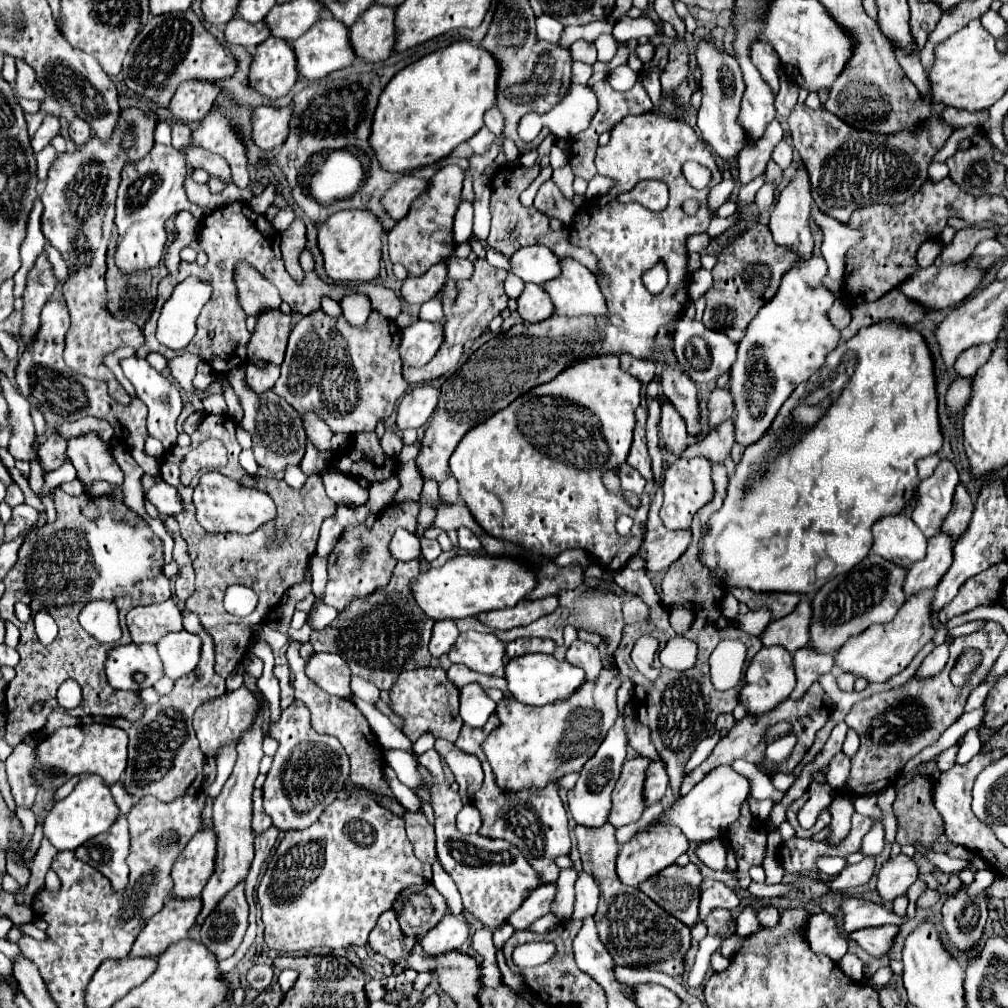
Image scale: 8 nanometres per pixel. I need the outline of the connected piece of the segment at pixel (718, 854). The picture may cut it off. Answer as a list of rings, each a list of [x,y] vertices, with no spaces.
[[[715,837],[715,839],[711,839],[711,841],[701,843],[701,845],[695,849],[695,855],[697,855],[697,859],[699,859],[701,863],[705,863],[705,865],[711,867],[711,869],[717,869],[717,871],[723,871],[723,869],[725,869],[727,849],[725,849],[721,837]]]

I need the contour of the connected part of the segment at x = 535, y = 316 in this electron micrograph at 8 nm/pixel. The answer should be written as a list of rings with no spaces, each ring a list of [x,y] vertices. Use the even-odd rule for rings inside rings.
[[[527,283],[517,299],[517,313],[521,315],[523,321],[537,323],[551,317],[555,313],[555,307],[547,297],[547,293],[543,291],[543,287],[535,283]]]

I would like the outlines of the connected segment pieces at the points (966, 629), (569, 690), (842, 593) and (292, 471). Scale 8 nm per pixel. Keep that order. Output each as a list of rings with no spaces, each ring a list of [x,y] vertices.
[[[974,620],[967,623],[964,623],[960,626],[951,628],[947,631],[948,635],[951,637],[959,637],[962,635],[969,635],[979,629],[981,629],[985,624],[985,620]]]
[[[545,653],[515,657],[507,665],[509,693],[525,705],[549,705],[555,701],[563,701],[571,697],[583,685],[583,681],[585,681],[585,673],[581,667],[575,667],[567,661],[559,661],[553,655],[545,655]]]
[[[869,553],[851,571],[825,583],[811,601],[813,615],[809,625],[809,647],[817,653],[835,653],[849,637],[863,633],[869,625],[891,621],[907,599],[903,593],[905,575],[907,569],[885,561],[877,553]]]
[[[287,467],[283,479],[285,479],[287,485],[291,485],[293,489],[301,489],[301,487],[305,485],[305,481],[307,481],[307,477],[303,475],[303,471],[301,471],[299,467]]]

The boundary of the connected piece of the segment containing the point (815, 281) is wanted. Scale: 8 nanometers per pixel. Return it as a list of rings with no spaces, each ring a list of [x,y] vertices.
[[[813,255],[809,261],[797,261],[797,265],[783,275],[779,293],[757,313],[739,343],[729,389],[737,411],[735,441],[741,443],[741,447],[763,437],[793,389],[807,381],[825,363],[827,353],[841,343],[839,331],[827,319],[827,309],[833,305],[835,295],[821,287],[825,275],[827,263],[823,257]]]

